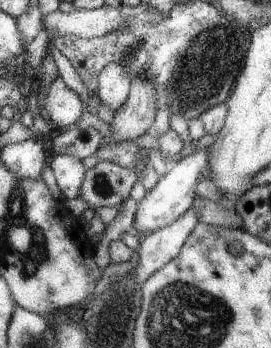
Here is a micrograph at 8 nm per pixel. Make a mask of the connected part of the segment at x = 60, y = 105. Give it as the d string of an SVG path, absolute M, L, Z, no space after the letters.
M59 75L49 86L44 109L52 120L54 132L75 127L83 114L81 98L65 85Z

